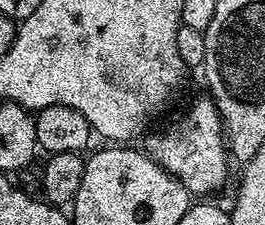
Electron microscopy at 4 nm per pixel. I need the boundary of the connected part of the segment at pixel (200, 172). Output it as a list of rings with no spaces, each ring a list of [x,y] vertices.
[[[202,96],[188,107],[187,114],[180,121],[175,121],[156,133],[146,134],[147,156],[152,157],[169,175],[176,177],[192,195],[217,192],[227,181],[227,161],[229,162],[223,121],[210,96]]]

